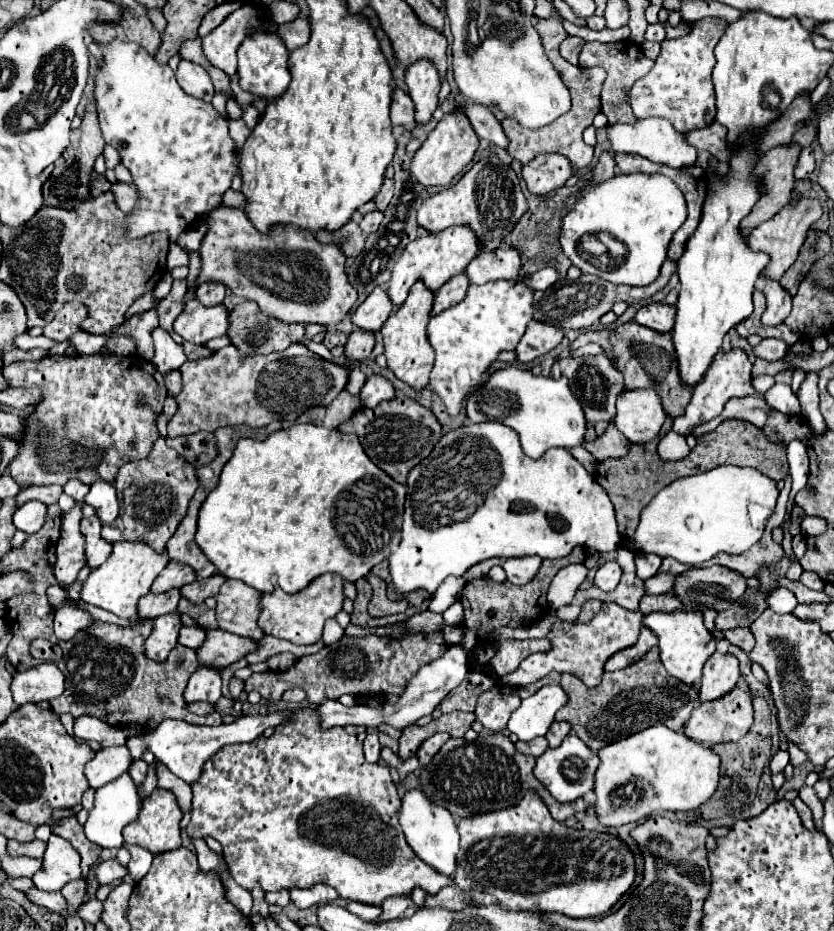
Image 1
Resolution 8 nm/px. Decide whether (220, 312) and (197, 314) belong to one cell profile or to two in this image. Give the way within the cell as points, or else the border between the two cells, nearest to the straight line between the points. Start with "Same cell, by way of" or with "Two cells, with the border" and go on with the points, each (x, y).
Same cell, by way of (208, 313)

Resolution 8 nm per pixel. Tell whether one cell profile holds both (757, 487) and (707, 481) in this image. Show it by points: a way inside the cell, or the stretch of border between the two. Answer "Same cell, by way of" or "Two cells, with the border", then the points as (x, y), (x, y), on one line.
Same cell, by way of (732, 482)

